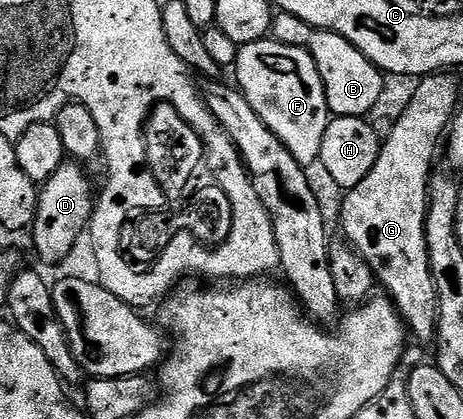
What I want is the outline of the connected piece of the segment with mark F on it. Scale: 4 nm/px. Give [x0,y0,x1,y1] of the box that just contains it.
[232,38,331,168]

